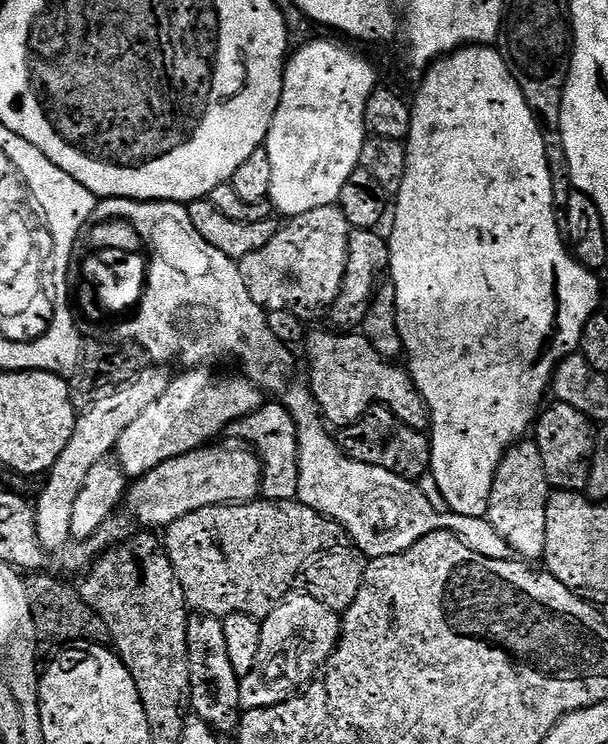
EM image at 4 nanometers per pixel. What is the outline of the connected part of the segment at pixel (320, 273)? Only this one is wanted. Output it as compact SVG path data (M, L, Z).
M336 204L318 206L318 210L306 210L306 214L293 216L285 226L277 227L274 238L262 246L262 250L254 250L254 254L246 254L238 263L242 282L246 282L246 290L250 290L250 298L265 312L292 312L302 321L311 322L315 316L323 317L331 308L342 290L342 278L346 274L348 261L348 234L350 231L346 216Z

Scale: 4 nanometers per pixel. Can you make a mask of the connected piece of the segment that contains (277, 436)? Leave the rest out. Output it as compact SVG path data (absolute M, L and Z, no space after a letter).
M265 402L260 405L257 412L251 412L249 416L242 417L241 420L234 424L228 425L226 429L227 435L232 435L233 441L239 442L241 445L247 446L251 451L255 452L260 458L260 496L266 500L277 500L278 502L286 502L287 500L296 500L296 491L298 490L298 442L296 441L296 424L292 420L288 409L283 403Z

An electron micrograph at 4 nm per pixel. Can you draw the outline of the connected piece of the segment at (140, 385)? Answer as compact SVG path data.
M145 366L125 384L115 385L111 390L97 395L100 397L97 400L95 397L77 415L74 434L70 434L70 442L66 442L66 450L58 454L58 462L54 462L54 466L46 474L48 485L41 490L40 497L34 500L36 537L45 550L60 547L63 549L69 543L70 517L78 493L82 491L86 473L97 462L106 459L115 449L118 438L122 436L122 430L131 426L152 403L158 402L158 398L166 394L170 379L168 371L169 369L164 366Z

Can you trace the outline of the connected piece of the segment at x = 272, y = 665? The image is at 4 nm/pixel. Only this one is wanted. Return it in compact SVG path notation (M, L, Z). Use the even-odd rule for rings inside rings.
M293 590L262 621L258 658L248 676L240 677L240 707L269 708L297 695L328 663L340 641L341 617L310 598L303 590Z

